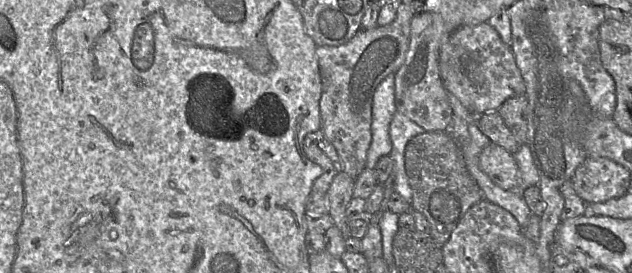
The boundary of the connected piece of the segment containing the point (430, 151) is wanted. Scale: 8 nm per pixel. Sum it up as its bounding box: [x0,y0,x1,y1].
[405,131,483,247]

